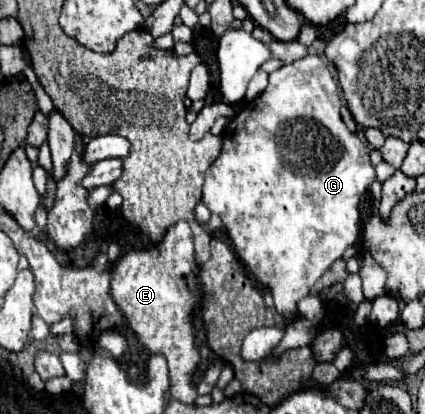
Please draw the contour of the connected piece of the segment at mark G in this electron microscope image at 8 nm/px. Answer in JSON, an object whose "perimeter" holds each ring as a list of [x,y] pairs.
{"perimeter":[[[306,55],[306,57],[302,57],[302,59],[298,59],[298,61],[290,63],[290,65],[282,65],[280,69],[272,71],[270,77],[268,77],[266,91],[260,97],[256,97],[254,101],[250,101],[244,107],[244,111],[240,111],[230,121],[230,125],[224,129],[220,157],[206,171],[206,179],[204,179],[204,187],[202,187],[202,193],[204,193],[202,201],[206,203],[206,207],[212,213],[216,213],[224,221],[224,225],[228,229],[228,235],[232,231],[232,237],[230,237],[232,247],[238,253],[240,261],[248,267],[248,273],[252,273],[252,277],[272,293],[274,307],[282,315],[290,317],[290,315],[296,315],[298,301],[304,299],[308,295],[308,291],[312,289],[312,285],[322,277],[322,273],[336,259],[342,257],[344,249],[358,243],[358,239],[360,239],[360,211],[358,211],[358,205],[360,205],[360,197],[368,191],[372,181],[376,181],[376,175],[374,175],[374,167],[370,165],[368,151],[366,151],[364,143],[344,125],[344,121],[340,117],[340,95],[338,95],[338,87],[334,83],[328,67],[324,65],[324,61],[318,55]]]}

